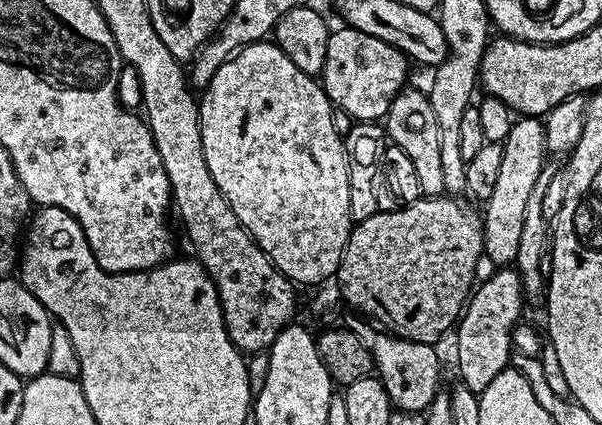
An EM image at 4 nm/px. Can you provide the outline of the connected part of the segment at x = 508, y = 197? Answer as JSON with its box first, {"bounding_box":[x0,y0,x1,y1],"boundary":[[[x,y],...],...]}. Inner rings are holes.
{"bounding_box":[482,116,548,267],"boundary":[[[519,116],[514,126],[508,131],[506,138],[500,143],[504,156],[494,184],[492,195],[484,203],[482,214],[482,251],[485,260],[491,261],[494,267],[510,267],[514,265],[516,251],[520,251],[520,234],[524,227],[524,215],[528,208],[528,198],[534,190],[536,179],[540,179],[540,171],[548,164],[548,154],[544,143],[543,122],[537,117]]]}

